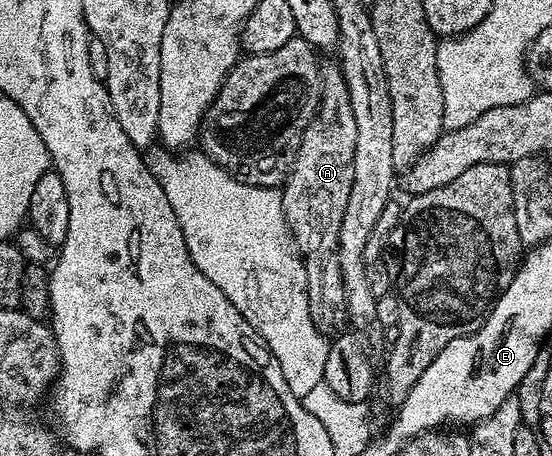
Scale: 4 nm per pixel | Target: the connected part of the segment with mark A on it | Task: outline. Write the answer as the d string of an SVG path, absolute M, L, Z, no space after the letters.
M321 64L320 79L320 105L316 117L301 135L296 158L293 160L287 180L282 185L282 207L288 220L288 232L292 234L292 240L304 262L310 319L320 333L336 335L349 324L342 267L338 267L338 229L342 227L342 215L346 215L346 199L350 199L350 183L354 183L354 142L358 140L358 126L354 124L354 107L350 107L350 91L346 87L346 79L339 64Z

